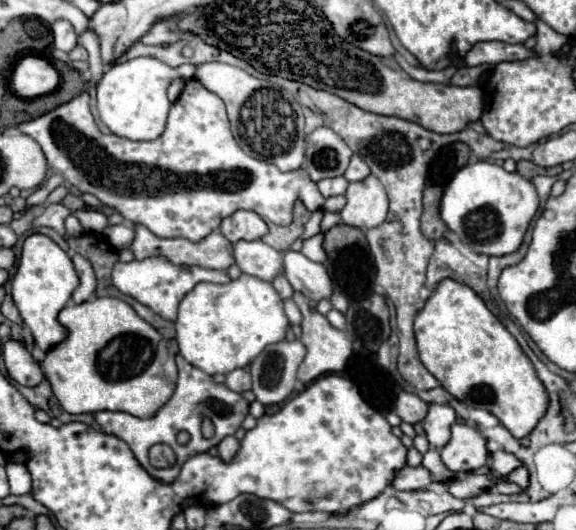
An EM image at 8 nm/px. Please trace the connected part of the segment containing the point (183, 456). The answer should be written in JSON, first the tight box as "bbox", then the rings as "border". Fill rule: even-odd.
{"bbox":[95,354,249,482],"border":[[[177,354],[177,368],[179,368],[179,380],[177,380],[177,388],[175,388],[175,394],[171,396],[171,400],[153,416],[153,418],[137,418],[137,416],[131,416],[131,414],[125,414],[125,412],[97,412],[95,414],[95,420],[97,424],[101,426],[103,432],[107,434],[113,434],[121,440],[125,440],[129,444],[129,448],[133,450],[135,458],[139,460],[139,464],[159,482],[173,482],[179,472],[181,472],[181,466],[187,458],[195,456],[195,454],[203,454],[207,452],[209,448],[217,446],[225,436],[233,436],[237,432],[237,428],[243,424],[247,412],[249,412],[249,402],[245,400],[243,394],[237,394],[229,388],[225,388],[225,384],[217,384],[213,382],[213,378],[205,372],[201,372],[199,368],[191,366],[183,356]],[[209,418],[215,426],[215,436],[211,440],[203,438],[201,434],[201,422]],[[181,430],[187,430],[191,434],[191,440],[189,444],[181,446],[177,444],[177,434]],[[153,444],[169,444],[175,454],[177,454],[177,464],[173,468],[167,468],[167,470],[157,470],[149,464],[149,448]]]}

